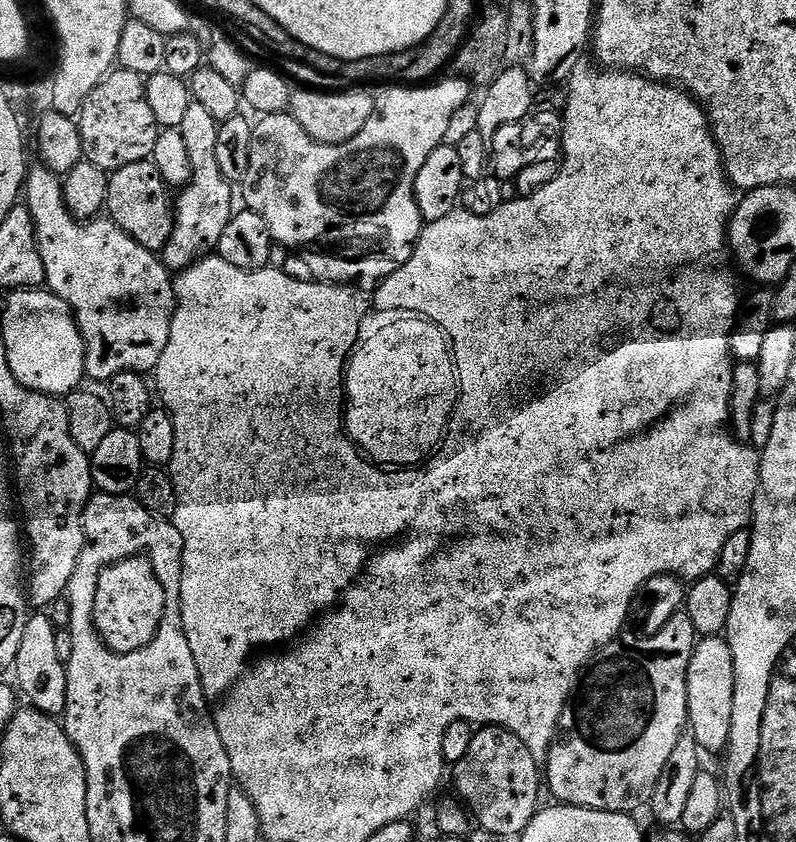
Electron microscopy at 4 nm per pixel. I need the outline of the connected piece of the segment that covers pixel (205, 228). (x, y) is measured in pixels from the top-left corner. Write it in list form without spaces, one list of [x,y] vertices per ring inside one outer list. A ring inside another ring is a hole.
[[[194,102],[190,110],[186,110],[179,129],[186,142],[186,151],[190,153],[192,181],[186,187],[179,189],[174,200],[176,225],[162,253],[164,265],[169,270],[189,268],[191,264],[198,263],[205,256],[213,255],[222,238],[222,230],[226,230],[226,222],[230,222],[234,211],[233,185],[229,184],[222,170],[218,170],[217,147],[220,126],[214,114],[210,114],[206,106]]]

